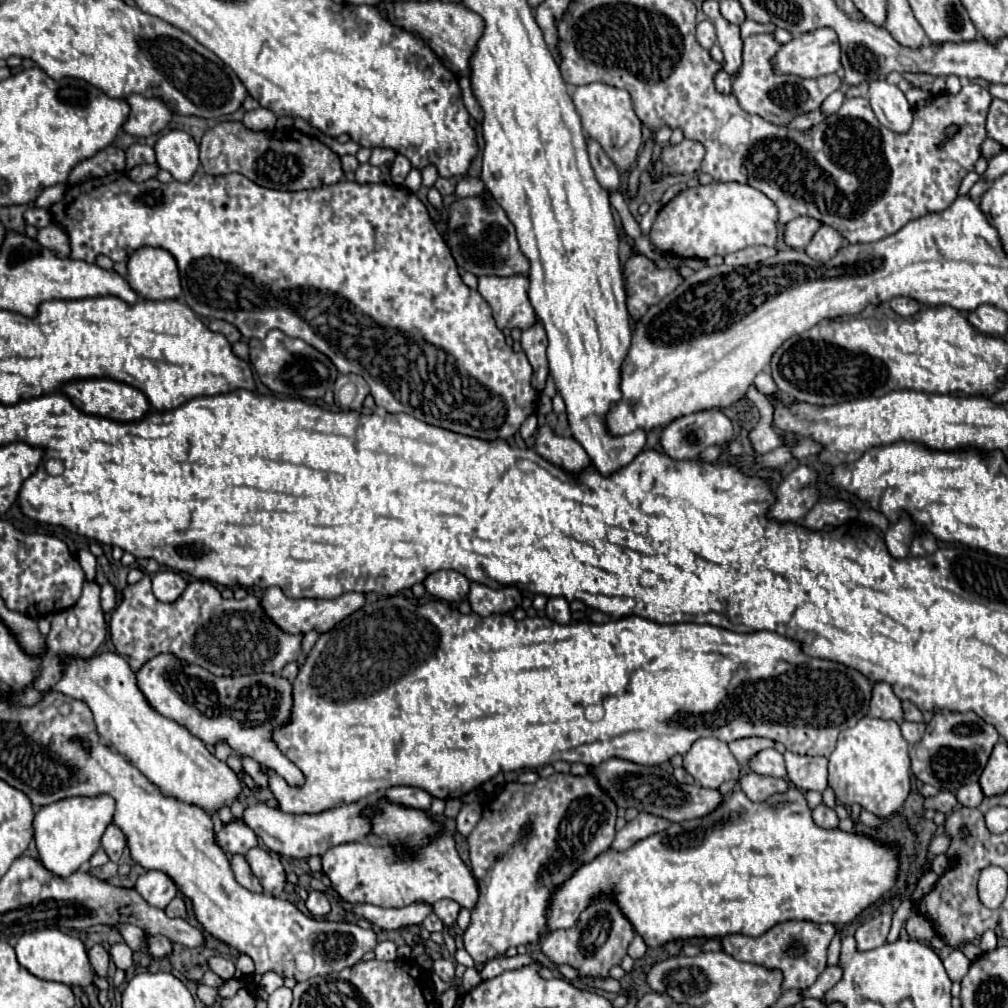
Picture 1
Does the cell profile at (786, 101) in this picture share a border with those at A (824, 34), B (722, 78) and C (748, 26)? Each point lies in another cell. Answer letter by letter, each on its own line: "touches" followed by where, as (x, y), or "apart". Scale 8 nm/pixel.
A: touches (797, 74)
B: touches (731, 85)
C: touches (756, 34)

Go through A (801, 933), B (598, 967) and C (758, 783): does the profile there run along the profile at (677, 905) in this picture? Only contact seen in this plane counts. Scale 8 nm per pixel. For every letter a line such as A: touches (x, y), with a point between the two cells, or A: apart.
A: touches (780, 923)
B: touches (589, 903)
C: touches (763, 799)

